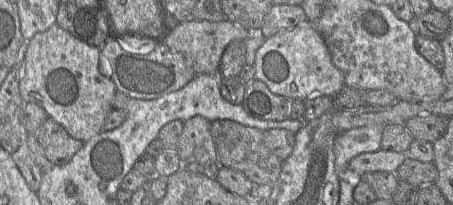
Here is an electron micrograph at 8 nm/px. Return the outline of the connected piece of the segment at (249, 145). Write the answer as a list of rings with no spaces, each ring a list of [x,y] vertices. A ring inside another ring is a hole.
[[[219,119],[211,122],[211,133],[220,166],[243,172],[255,186],[272,187],[278,180],[283,161],[265,145],[263,131],[231,119]]]

